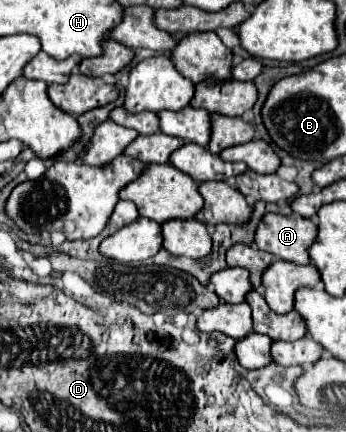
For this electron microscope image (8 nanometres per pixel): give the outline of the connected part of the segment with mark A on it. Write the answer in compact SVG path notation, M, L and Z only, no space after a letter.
M267 212L255 230L255 244L281 260L307 264L307 248L315 240L315 234L317 226L313 220Z

